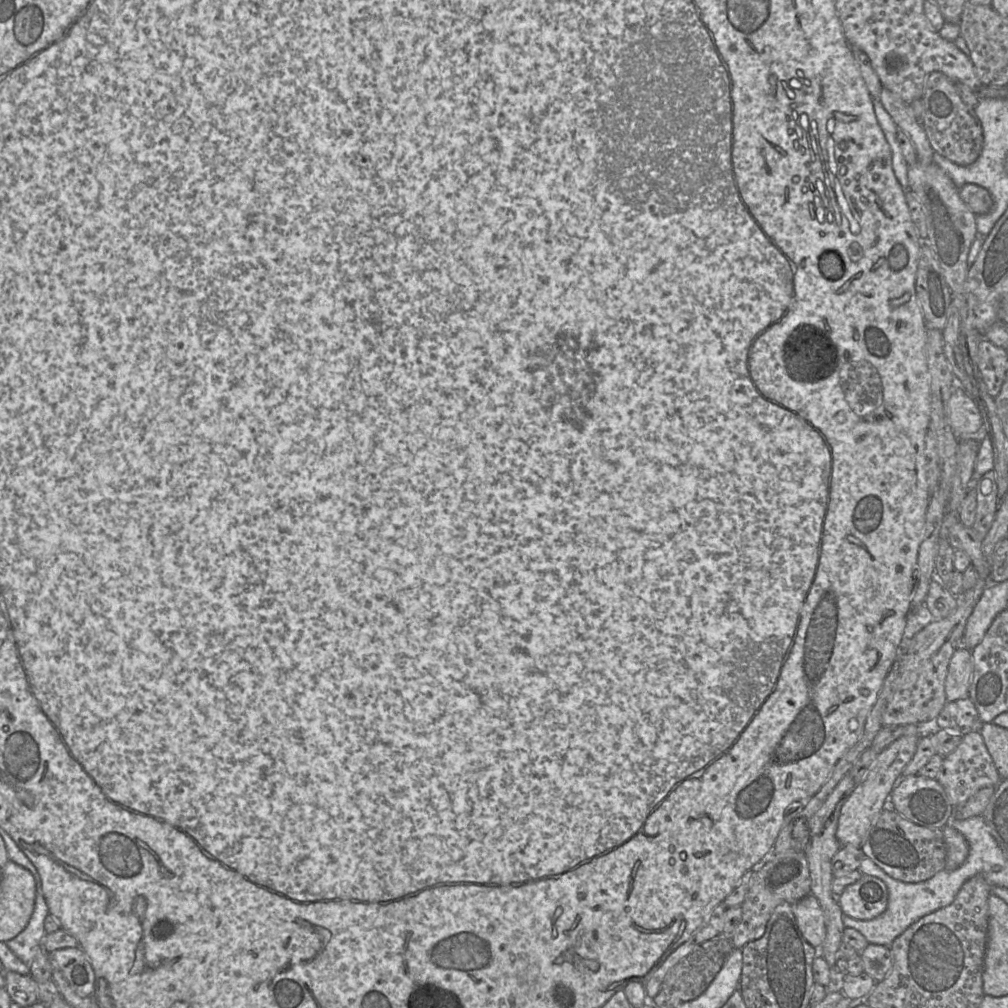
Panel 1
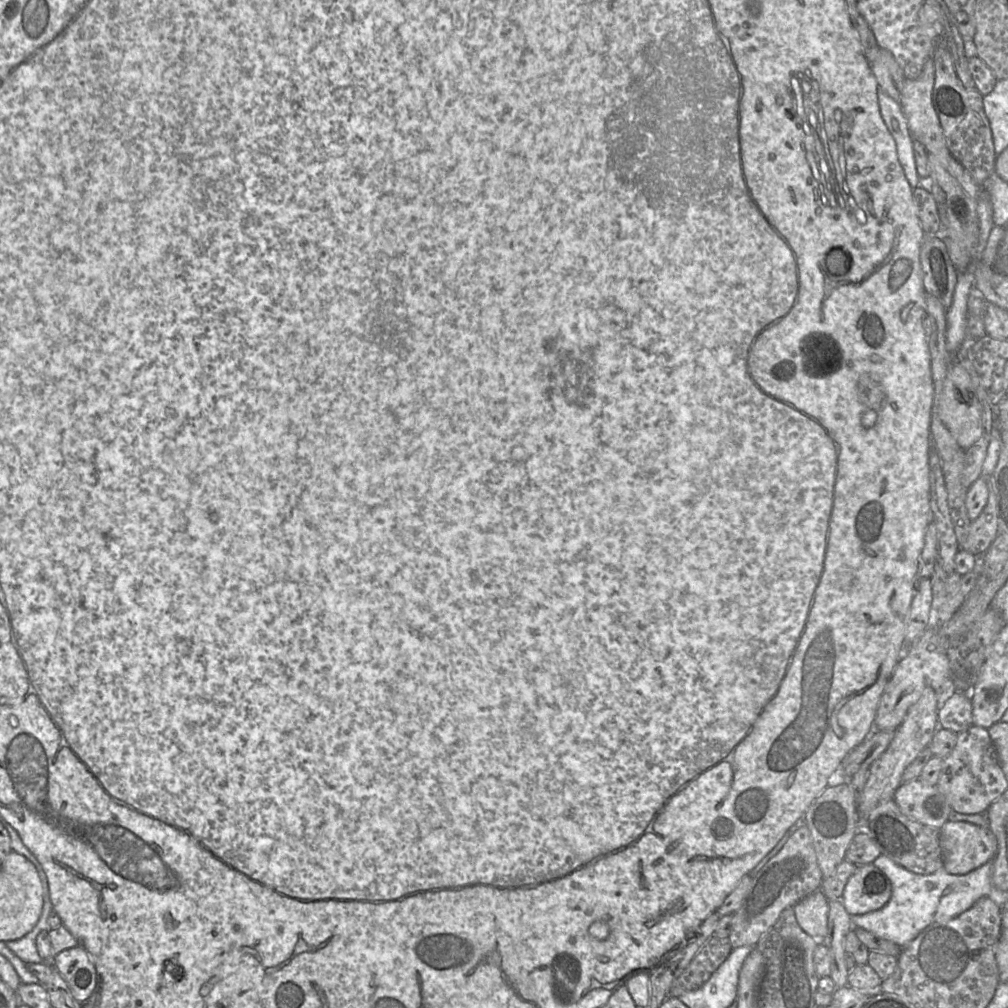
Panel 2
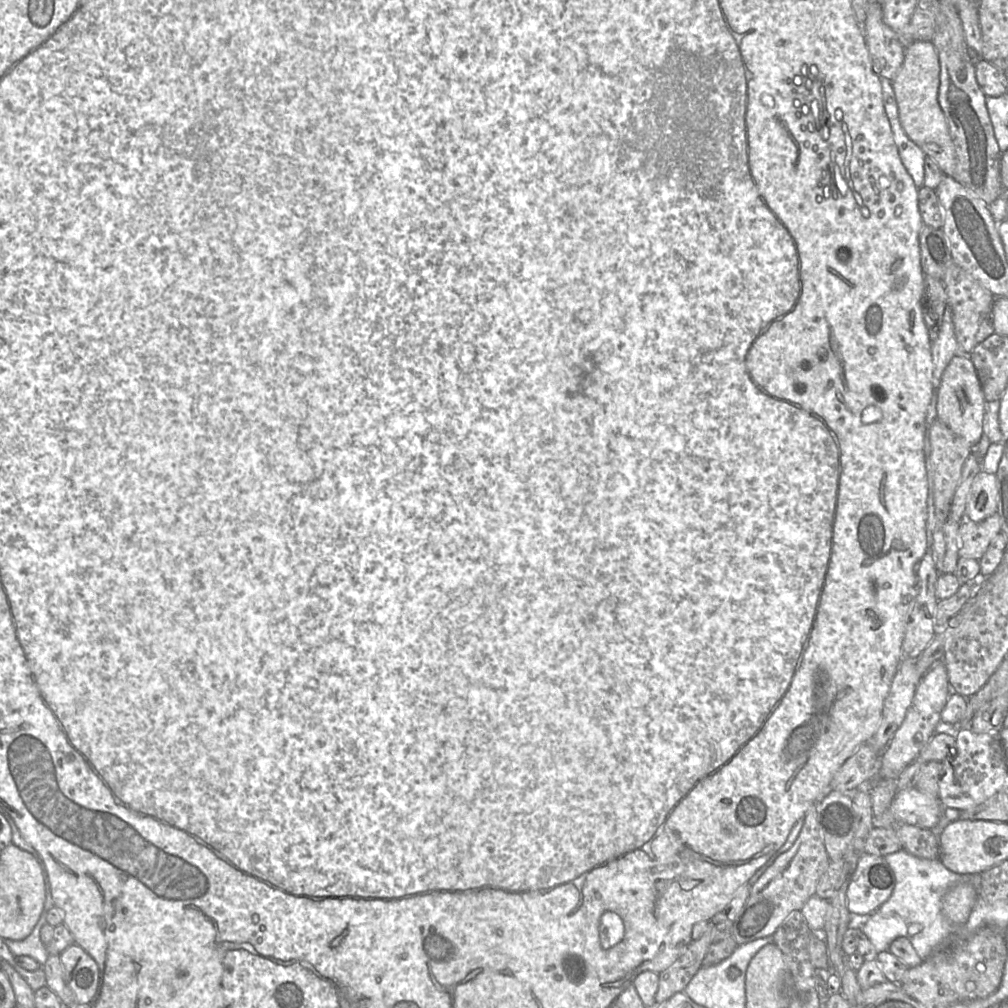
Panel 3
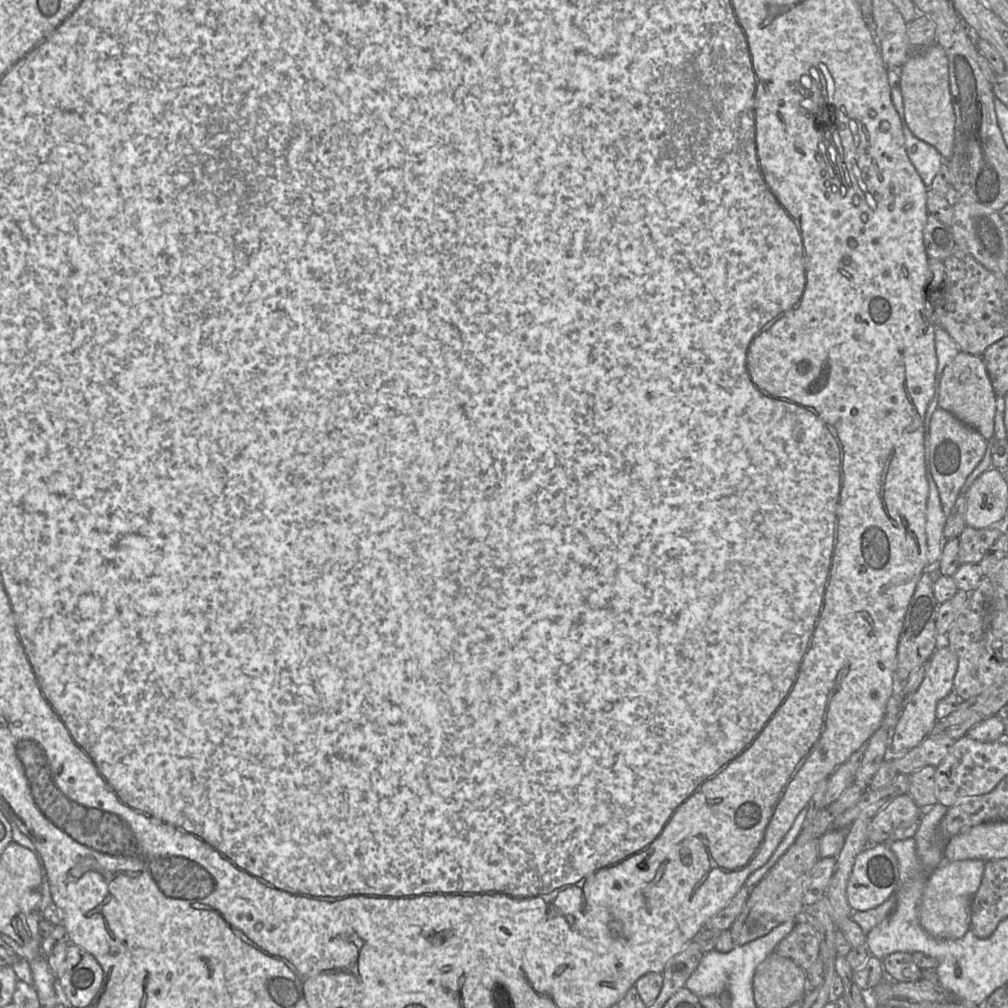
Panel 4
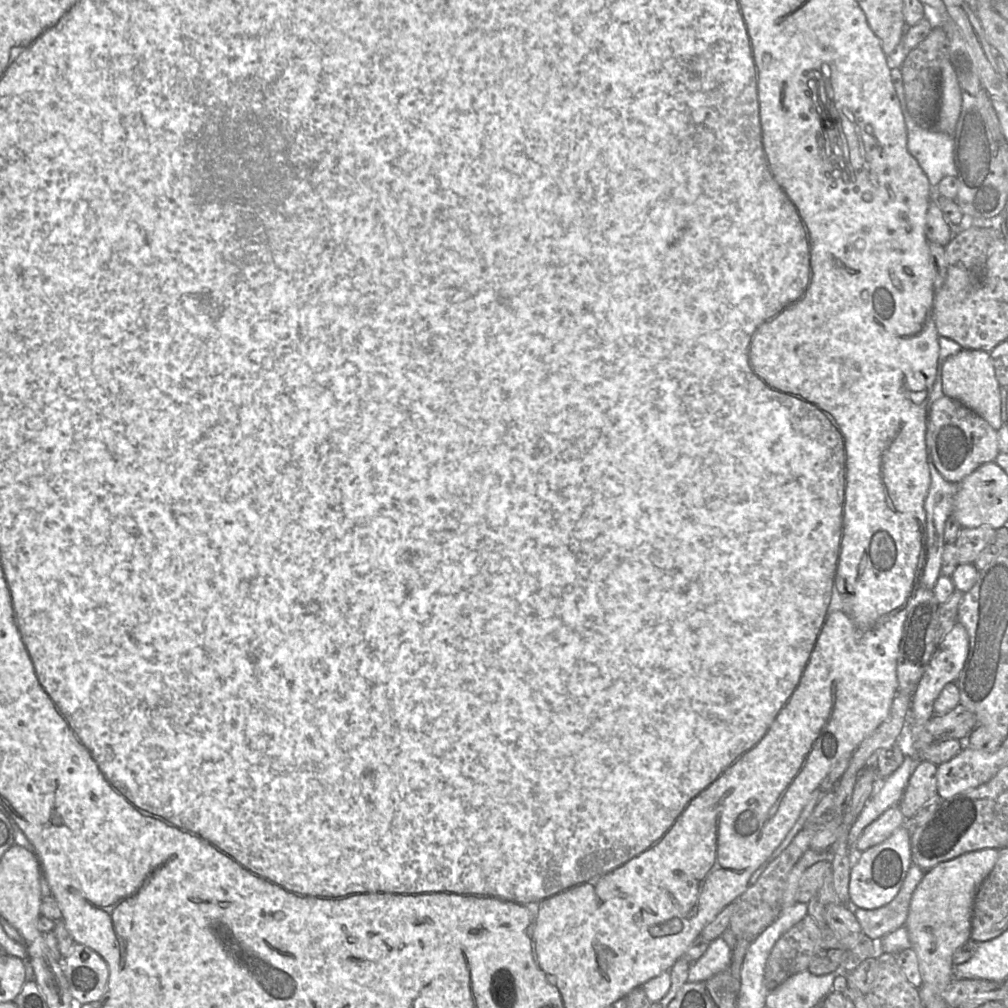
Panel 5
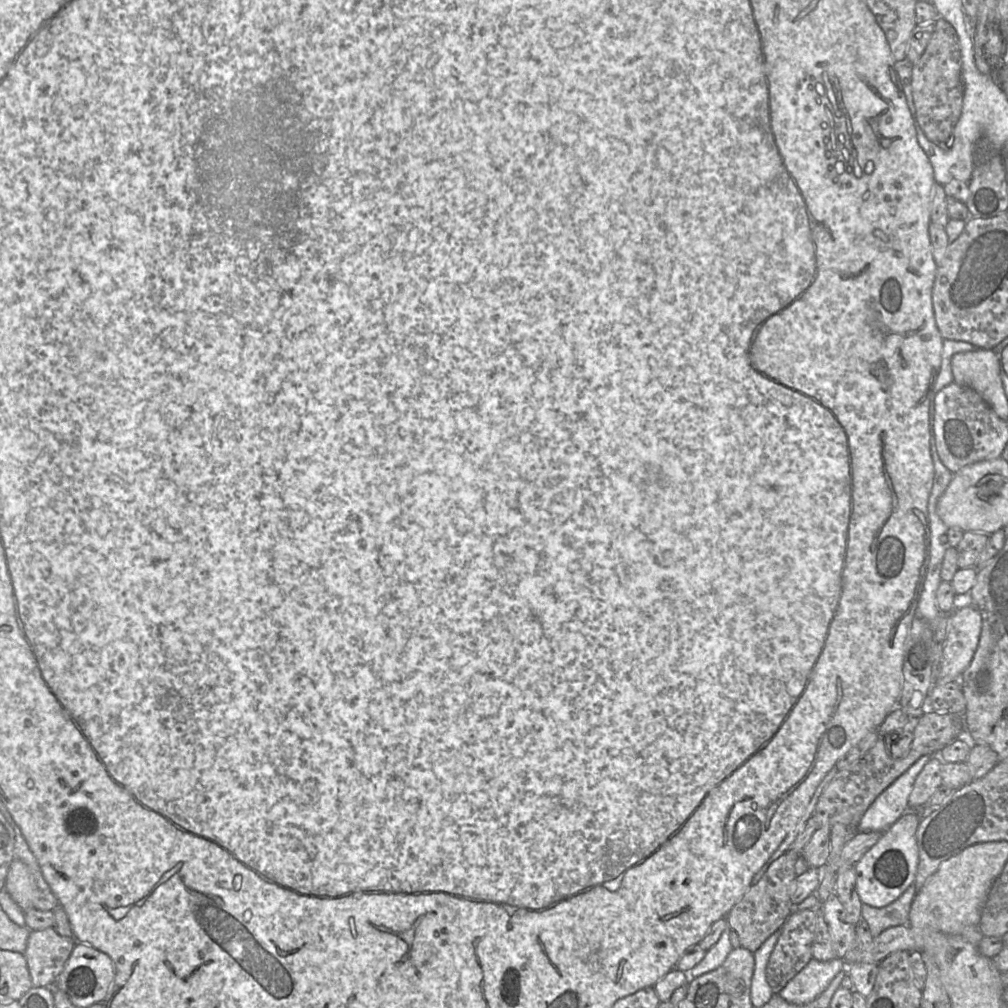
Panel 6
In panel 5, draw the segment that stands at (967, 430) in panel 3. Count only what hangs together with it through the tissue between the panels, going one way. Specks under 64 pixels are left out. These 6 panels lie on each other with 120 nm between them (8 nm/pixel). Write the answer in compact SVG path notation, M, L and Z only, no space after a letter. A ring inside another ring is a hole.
M961 349L947 357L942 367L943 395L952 398L985 419L995 430L1003 424L1001 420L1000 385L990 353L976 349Z

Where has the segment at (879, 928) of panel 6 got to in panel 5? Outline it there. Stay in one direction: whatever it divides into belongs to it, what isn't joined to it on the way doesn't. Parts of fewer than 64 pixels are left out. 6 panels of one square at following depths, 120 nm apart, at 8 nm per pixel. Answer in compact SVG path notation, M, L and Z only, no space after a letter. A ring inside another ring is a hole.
M912 863L895 898L880 908L867 910L857 906L853 907L850 901L850 910L857 918L863 933L870 939L880 939L904 926L912 895L925 873L918 865Z

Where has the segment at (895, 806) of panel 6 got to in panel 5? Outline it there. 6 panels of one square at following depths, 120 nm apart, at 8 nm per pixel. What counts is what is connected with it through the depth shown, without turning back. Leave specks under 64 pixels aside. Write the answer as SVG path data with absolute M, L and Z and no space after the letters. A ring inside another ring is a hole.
M906 757L890 776L879 780L873 795L849 831L848 841L851 846L855 846L863 830L870 823L890 807L899 805L908 781L919 762L921 761L916 757Z

